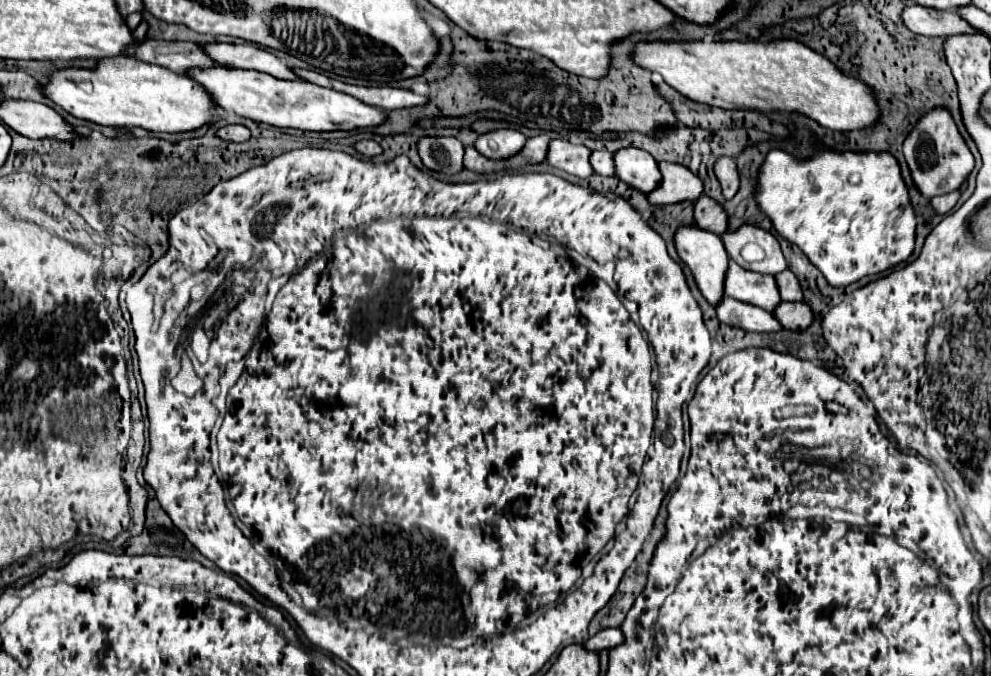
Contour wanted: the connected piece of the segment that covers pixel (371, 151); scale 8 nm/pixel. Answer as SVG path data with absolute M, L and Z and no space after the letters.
M368 139L368 141L356 143L356 151L358 151L360 155L364 155L364 157L376 157L376 155L382 153L382 147L380 147L376 141Z

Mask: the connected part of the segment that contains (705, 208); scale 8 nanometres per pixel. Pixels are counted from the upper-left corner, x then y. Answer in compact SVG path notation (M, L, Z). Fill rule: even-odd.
M702 195L694 203L694 221L700 229L716 235L722 235L728 231L728 215L724 207L706 195Z

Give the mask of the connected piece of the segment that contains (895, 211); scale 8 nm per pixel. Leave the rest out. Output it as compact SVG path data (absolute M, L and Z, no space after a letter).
M770 151L762 169L760 169L760 187L758 187L758 193L756 193L756 199L758 199L758 205L760 209L770 217L774 229L778 231L778 235L782 235L784 239L788 239L790 243L796 243L804 255L808 255L808 259L824 273L826 281L832 285L832 287L846 287L854 281L860 281L862 277L866 275L876 275L876 273L882 273L886 269L892 269L896 267L898 263L906 261L912 251L914 251L914 235L916 235L916 215L914 215L914 209L908 201L908 189L906 185L902 183L902 177L900 177L900 167L898 167L898 161L890 155L890 153L836 153L836 151L824 151L820 155L816 155L818 161L810 159L810 161L794 161L788 153L784 151Z

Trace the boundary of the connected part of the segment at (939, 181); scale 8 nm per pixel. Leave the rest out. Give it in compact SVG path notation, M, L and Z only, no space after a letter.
M936 107L928 115L922 117L922 121L916 125L916 129L906 137L902 153L906 157L910 177L916 185L916 189L924 197L936 197L946 195L950 191L956 191L962 187L968 173L974 169L974 157L962 139L962 135L956 129L956 123L952 121L950 113L942 107Z

